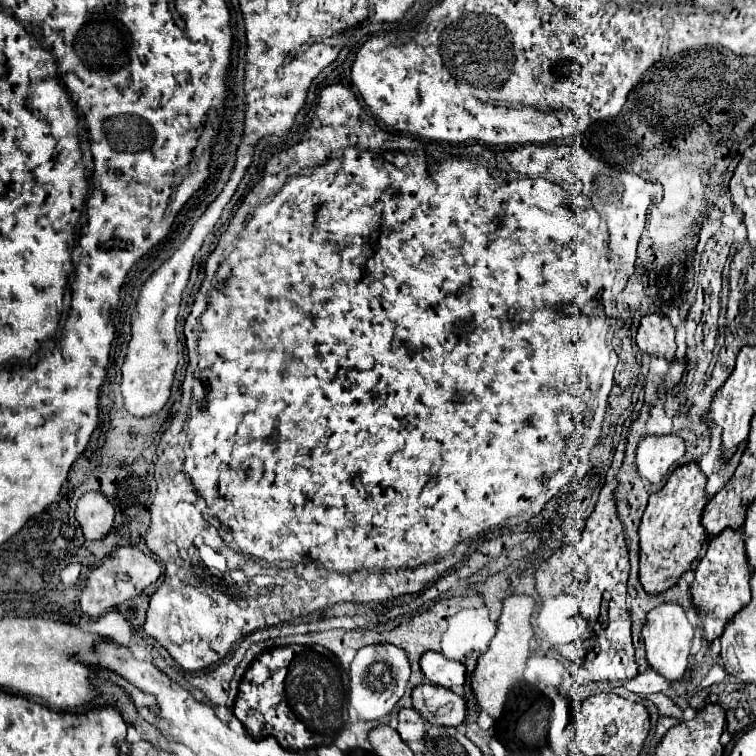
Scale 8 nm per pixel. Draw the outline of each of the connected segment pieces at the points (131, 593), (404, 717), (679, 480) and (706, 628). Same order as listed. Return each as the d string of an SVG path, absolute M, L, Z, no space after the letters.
M120 547L116 553L108 555L100 567L96 567L92 571L92 575L88 577L88 585L84 587L84 591L80 595L80 607L86 615L96 619L102 613L106 613L108 609L118 607L136 595L142 595L150 585L154 585L158 581L160 573L162 573L160 565L152 557L144 555L140 549Z
M402 709L398 713L398 733L404 741L422 741L424 739L424 719L416 709Z
M682 465L668 477L666 485L650 495L644 509L638 535L640 535L640 583L648 595L658 595L674 587L682 573L692 567L702 545L706 543L704 527L700 525L702 511L706 507L704 497L706 477L700 473L698 465Z
M726 529L724 533L710 539L706 555L698 561L698 567L694 571L690 593L696 611L702 615L704 639L712 643L724 633L724 627L732 621L732 617L750 601L750 569L746 563L744 539L740 529Z

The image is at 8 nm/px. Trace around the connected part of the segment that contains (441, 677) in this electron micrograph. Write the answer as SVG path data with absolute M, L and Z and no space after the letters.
M426 651L420 657L420 669L432 685L440 685L446 689L462 687L466 681L464 663L450 661L442 653L436 653L436 651Z

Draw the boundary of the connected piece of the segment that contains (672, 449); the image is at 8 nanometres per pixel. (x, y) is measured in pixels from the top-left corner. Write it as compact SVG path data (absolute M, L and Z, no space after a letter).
M650 435L638 443L636 449L636 469L640 477L648 479L650 483L660 483L664 475L670 471L674 463L680 461L684 455L684 441L682 437L670 435Z

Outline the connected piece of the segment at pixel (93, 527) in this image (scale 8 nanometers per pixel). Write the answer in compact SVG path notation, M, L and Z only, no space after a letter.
M86 493L76 507L76 519L88 541L104 539L114 527L114 507L102 493Z

